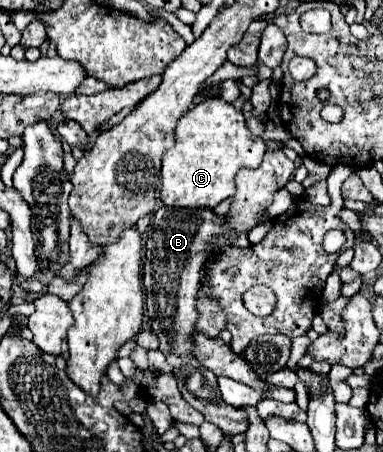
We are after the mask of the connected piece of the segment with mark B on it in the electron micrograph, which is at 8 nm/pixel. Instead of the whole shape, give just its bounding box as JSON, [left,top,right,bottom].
[142,206,252,436]

